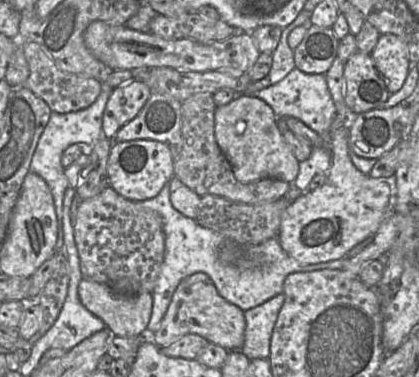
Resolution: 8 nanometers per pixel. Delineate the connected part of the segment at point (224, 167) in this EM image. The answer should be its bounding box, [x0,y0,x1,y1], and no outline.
[174,93,290,204]

